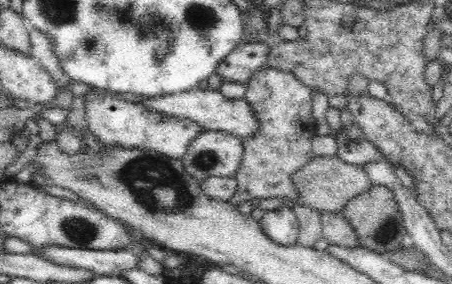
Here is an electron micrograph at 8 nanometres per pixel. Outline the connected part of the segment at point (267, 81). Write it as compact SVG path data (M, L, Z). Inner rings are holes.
M265 67L253 75L247 84L244 98L251 106L258 122L257 130L254 130L253 134L241 138L243 158L237 172L232 175L237 185L233 196L227 202L238 207L241 203L248 202L252 198L266 199L281 196L283 198L294 198L301 203L298 192L290 181L290 176L314 158L312 136L315 135L315 132L311 124L313 92L303 83L297 81L293 73L286 71Z

